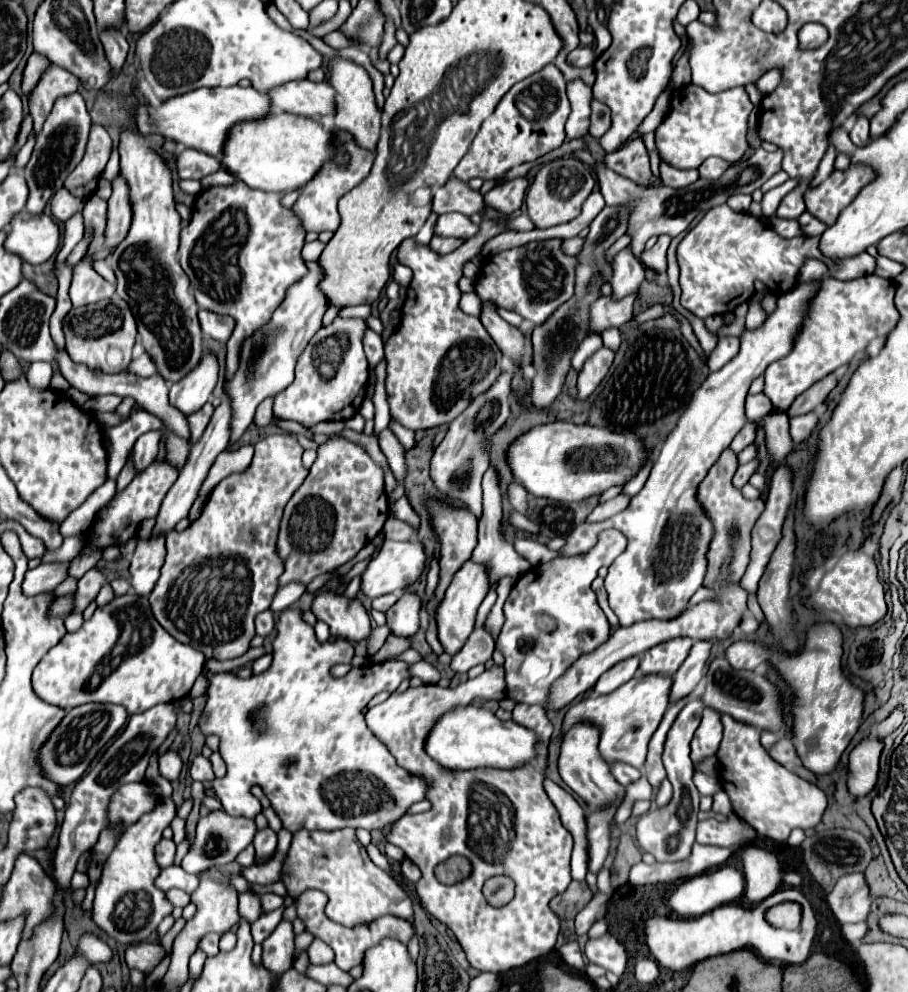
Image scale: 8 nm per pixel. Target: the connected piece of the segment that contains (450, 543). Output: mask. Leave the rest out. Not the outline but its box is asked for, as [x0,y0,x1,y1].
[428,501,478,615]

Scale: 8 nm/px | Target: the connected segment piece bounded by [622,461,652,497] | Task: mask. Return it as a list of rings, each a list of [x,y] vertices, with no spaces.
[[[652,461],[642,469],[642,473],[638,473],[624,489],[622,489],[622,495],[628,495],[628,497],[634,497],[640,489],[642,489],[642,485],[644,485],[644,481],[648,479],[648,473],[650,473],[650,467],[652,467]]]

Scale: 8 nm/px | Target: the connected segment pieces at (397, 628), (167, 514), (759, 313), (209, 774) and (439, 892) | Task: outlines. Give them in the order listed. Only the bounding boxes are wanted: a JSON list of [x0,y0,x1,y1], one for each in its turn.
[[386,591,422,637],[152,391,232,533],[745,303,766,329],[190,755,214,781],[366,665,572,973]]

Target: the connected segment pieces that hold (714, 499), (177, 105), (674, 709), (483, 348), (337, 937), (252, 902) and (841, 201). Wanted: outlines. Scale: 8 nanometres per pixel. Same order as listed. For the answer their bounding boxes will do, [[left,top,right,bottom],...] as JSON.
[[698,449,764,585],[136,87,274,159],[644,701,686,789],[384,219,502,431],[296,889,414,971],[239,892,262,923],[804,163,876,225]]

